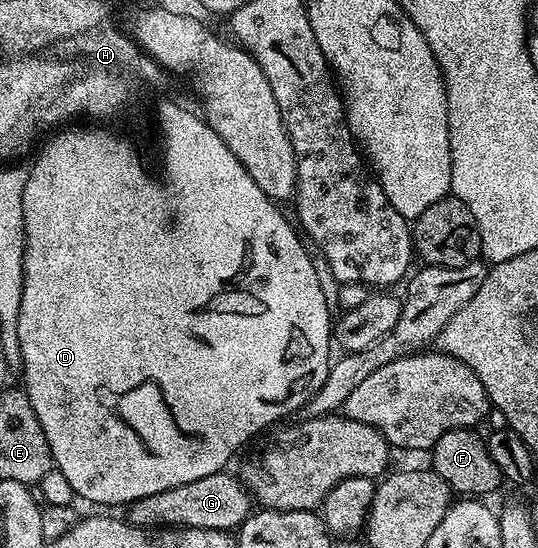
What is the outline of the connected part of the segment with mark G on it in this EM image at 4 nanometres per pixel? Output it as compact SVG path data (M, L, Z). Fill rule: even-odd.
M224 470L209 474L209 478L197 478L197 482L185 482L185 486L173 486L173 490L161 490L161 494L149 494L149 498L134 500L126 505L126 519L135 526L182 526L218 532L238 529L251 515L253 505L246 486L229 473Z

